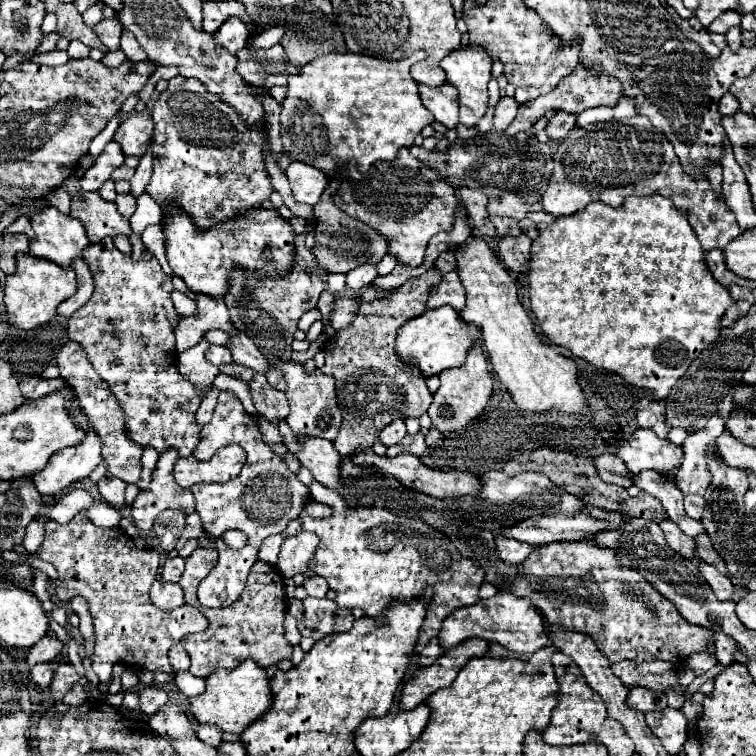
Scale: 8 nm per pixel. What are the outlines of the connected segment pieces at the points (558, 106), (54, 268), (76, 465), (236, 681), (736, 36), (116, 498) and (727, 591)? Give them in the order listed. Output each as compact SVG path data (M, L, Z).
M578 63L578 67L564 77L564 81L560 81L560 85L548 93L548 95L540 95L536 101L524 103L518 109L516 119L510 123L506 135L516 135L518 131L528 131L546 111L568 111L568 113L582 113L584 109L590 107L600 107L600 105L608 105L614 107L618 103L618 99L622 97L622 89L620 89L620 81L616 81L616 77L608 77L608 73L588 73L588 69L584 69L584 65Z
M16 253L16 271L6 277L4 305L8 323L18 329L34 329L48 323L56 315L56 307L76 293L76 275L72 269L62 269L48 259L38 259L28 253Z
M78 401L68 403L68 413L72 413L72 421L76 421L76 425L80 425L80 427L84 429L84 433L88 433L88 437L86 437L84 441L80 441L80 445L74 445L74 447L68 447L68 449L64 449L64 451L60 451L60 453L54 453L54 457L48 461L46 469L40 471L40 473L36 473L36 475L32 477L36 489L38 489L42 495L60 493L60 491L62 491L64 487L68 487L72 481L78 481L78 479L88 477L88 475L96 469L96 465L102 461L102 455L100 455L100 453L102 453L100 439L96 437L96 431L92 429L92 423L88 421L86 413L80 409Z
M252 659L242 661L234 671L218 669L216 673L206 677L206 691L190 699L190 713L198 723L210 723L216 725L220 731L240 735L252 721L256 721L270 709L272 691L268 683L270 679L266 677L266 671L260 669Z
M732 27L728 33L726 33L726 41L728 41L728 47L732 51L738 51L742 47L742 29L740 27Z
M104 475L104 477L96 483L96 487L98 487L98 491L100 491L100 495L104 497L106 503L110 503L110 505L116 507L116 509L124 507L124 487L126 487L124 481L114 479L114 477L110 479L110 477Z
M702 563L698 569L700 569L702 577L704 577L706 583L712 587L714 595L716 595L720 601L732 599L732 593L736 591L736 587L732 585L732 581L730 581L726 575L718 573L716 567L712 567L712 565L708 565L708 563Z

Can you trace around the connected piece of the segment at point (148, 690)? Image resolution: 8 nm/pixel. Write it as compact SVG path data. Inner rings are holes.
M144 685L144 687L138 687L136 689L138 697L140 697L140 709L148 715L156 713L166 701L168 701L168 693L164 689L158 689L154 685Z

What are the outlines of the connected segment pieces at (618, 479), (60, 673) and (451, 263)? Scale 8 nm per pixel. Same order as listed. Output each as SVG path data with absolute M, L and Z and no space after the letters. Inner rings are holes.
M596 455L594 457L598 475L602 481L606 483L616 483L620 487L630 487L632 479L630 479L630 471L626 469L626 465L616 459L616 455Z
M70 663L60 665L60 667L56 669L54 681L52 681L52 685L50 685L50 693L52 693L54 701L60 703L60 699L66 695L66 691L68 691L74 683L78 683L78 681L80 681L80 677L78 677L74 665L70 665Z
M450 251L440 253L440 257L434 261L434 267L438 267L438 271L442 271L442 273L456 269L456 259L454 259L454 253L450 253Z

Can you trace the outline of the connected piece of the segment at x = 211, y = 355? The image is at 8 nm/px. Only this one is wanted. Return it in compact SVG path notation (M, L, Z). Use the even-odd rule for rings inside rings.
M210 345L206 351L206 359L214 365L224 365L224 363L232 363L232 355L226 347L220 345Z

